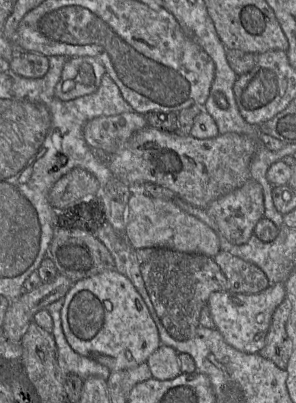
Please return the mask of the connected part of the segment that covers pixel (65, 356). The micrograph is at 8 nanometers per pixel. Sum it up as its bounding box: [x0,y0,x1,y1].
[46,299,111,380]

